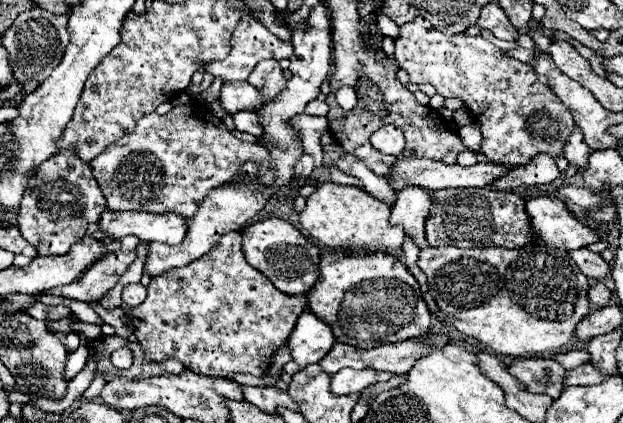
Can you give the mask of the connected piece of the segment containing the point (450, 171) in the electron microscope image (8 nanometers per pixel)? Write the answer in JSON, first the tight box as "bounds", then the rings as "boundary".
{"bounds":[390,158,508,192],"boundary":[[[398,158],[396,162],[396,168],[392,172],[392,180],[390,180],[390,186],[398,192],[406,186],[422,186],[422,188],[484,188],[486,184],[490,184],[494,178],[502,176],[504,172],[508,172],[508,166],[500,166],[500,164],[494,164],[494,162],[488,162],[488,164],[476,164],[476,166],[460,166],[460,164],[454,164],[454,166],[448,166],[444,162],[432,162],[432,160],[422,160],[422,158]]]}

